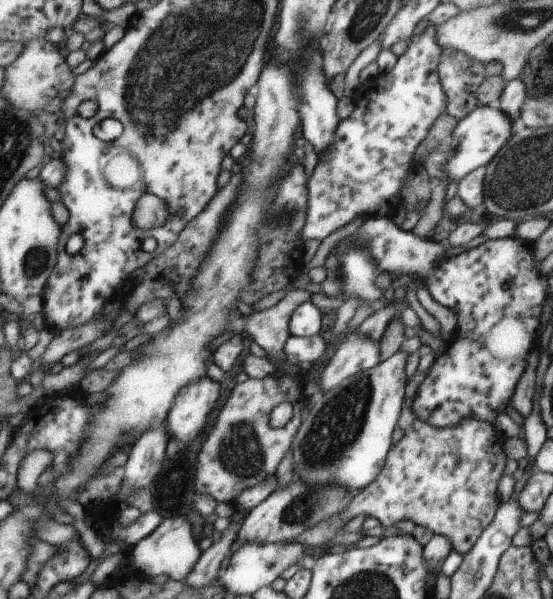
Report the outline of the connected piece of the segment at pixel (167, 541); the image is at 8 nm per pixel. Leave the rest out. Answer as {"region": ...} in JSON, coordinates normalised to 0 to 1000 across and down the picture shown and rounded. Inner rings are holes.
{"region":[[[318,860],[300,865],[275,893],[244,912],[228,947],[242,947],[271,963],[306,960],[307,965],[335,970],[351,957],[365,930],[369,920],[362,917],[360,903],[351,900],[347,873],[333,861]]]}

